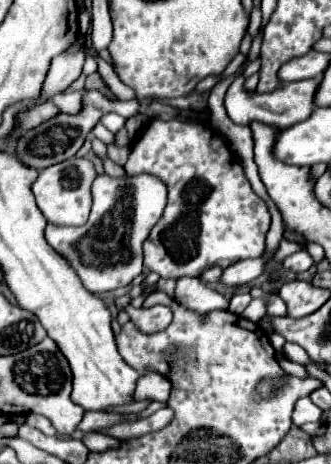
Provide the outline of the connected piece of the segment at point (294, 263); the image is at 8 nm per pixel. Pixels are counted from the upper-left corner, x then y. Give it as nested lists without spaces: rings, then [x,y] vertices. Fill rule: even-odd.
[[[299,250],[299,252],[295,252],[293,256],[289,256],[289,258],[285,258],[285,262],[283,262],[283,266],[285,266],[285,270],[291,270],[291,272],[305,272],[305,270],[309,270],[309,266],[313,264],[313,258],[309,256],[309,252],[307,250]]]

